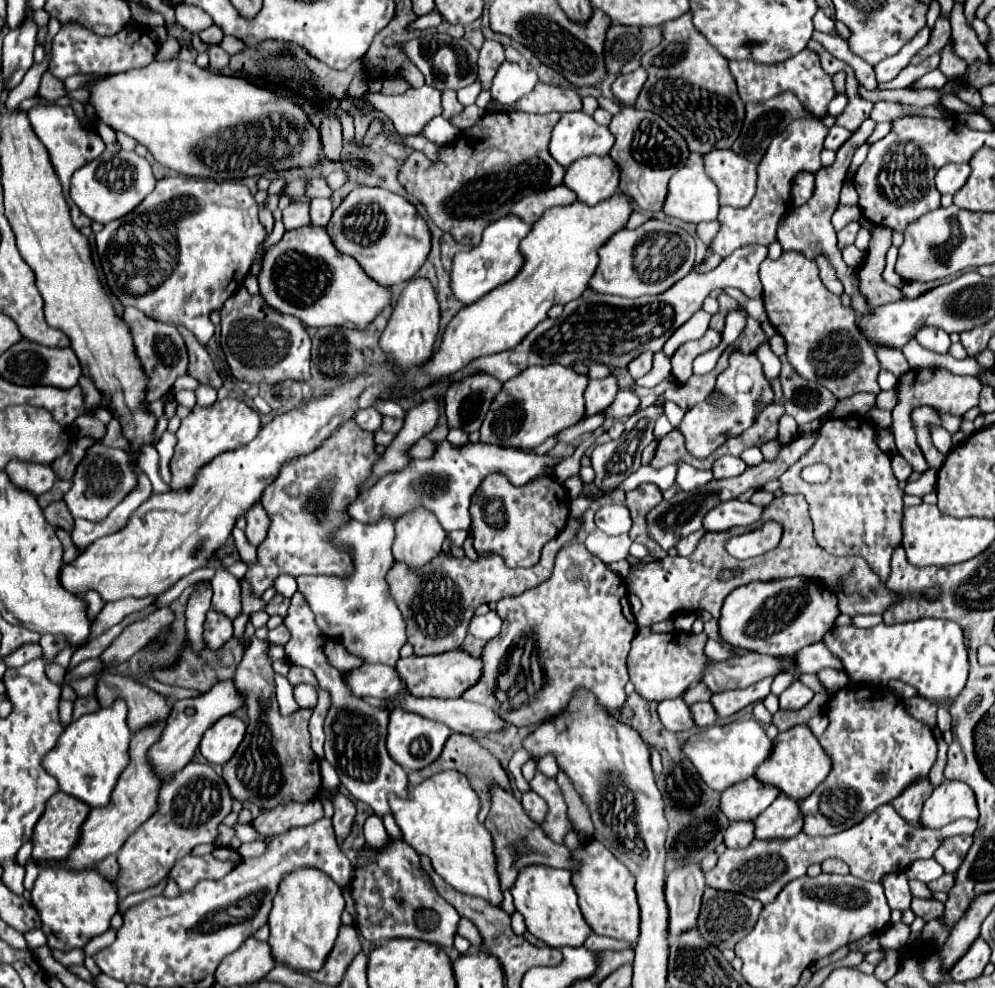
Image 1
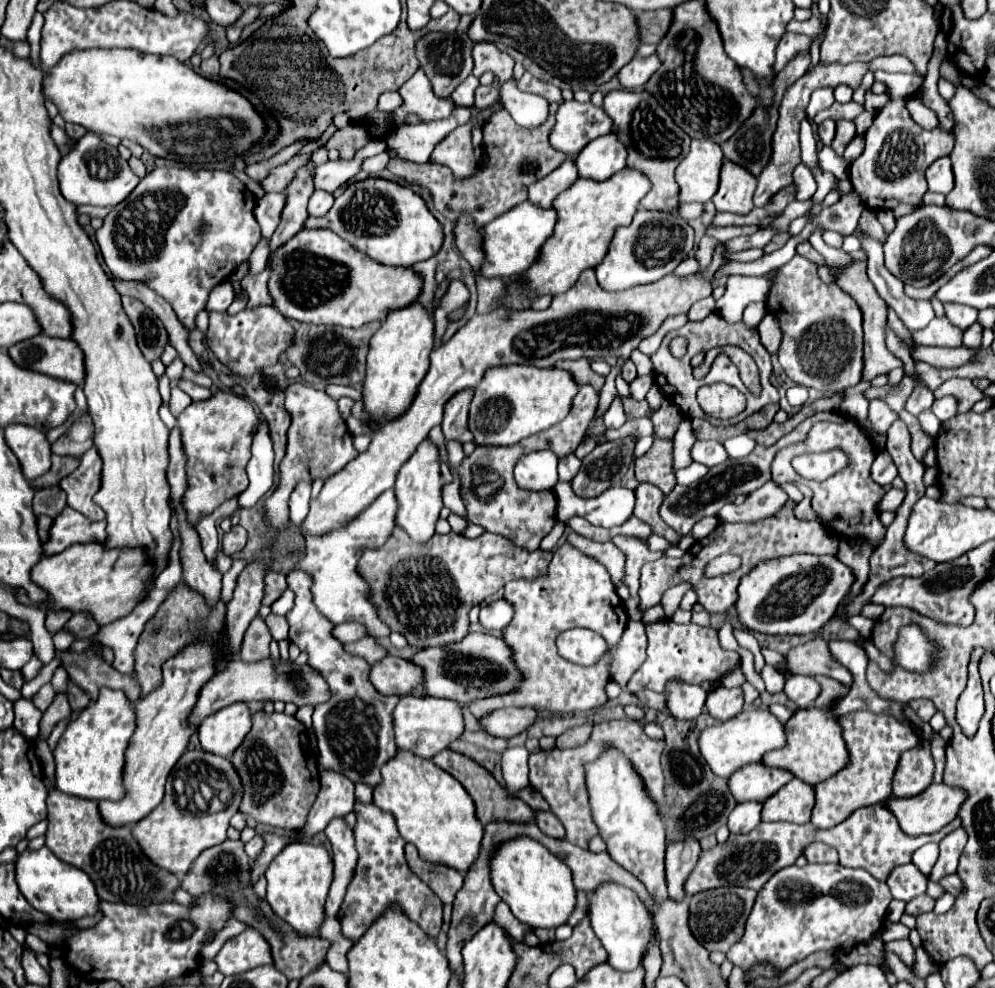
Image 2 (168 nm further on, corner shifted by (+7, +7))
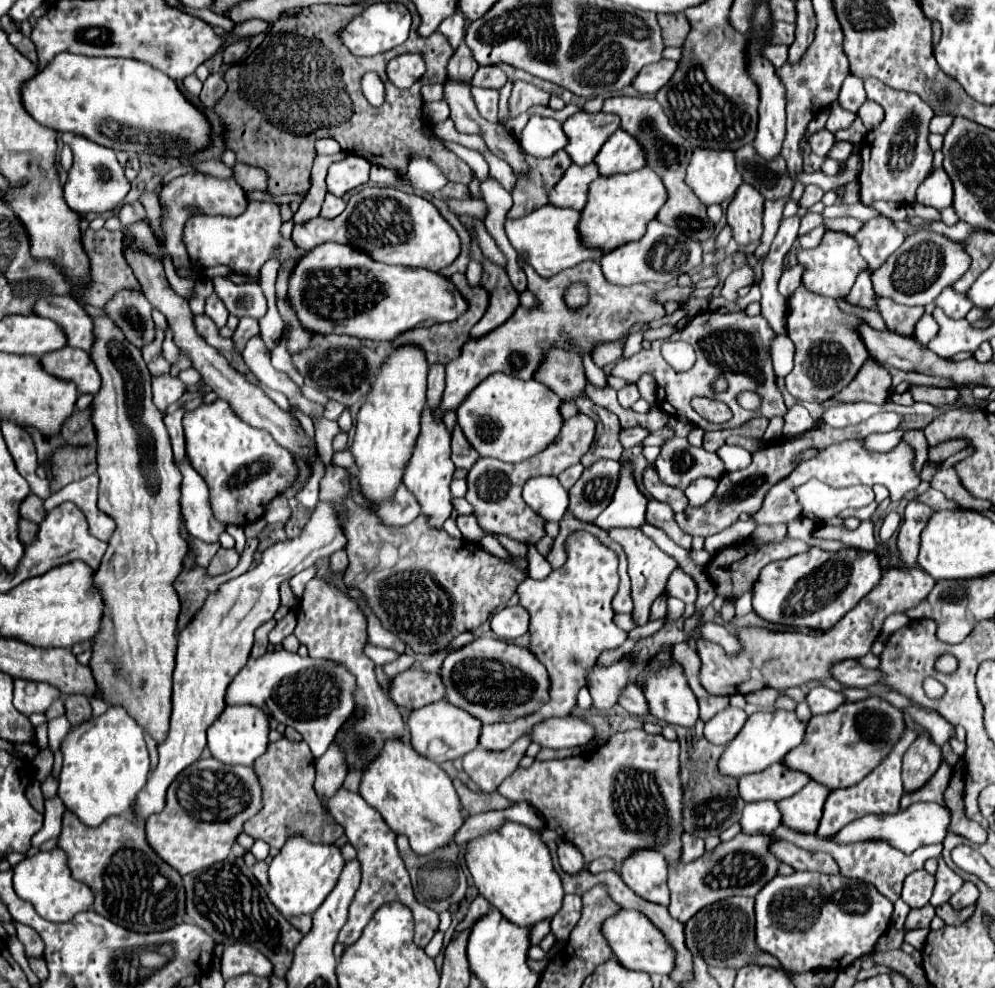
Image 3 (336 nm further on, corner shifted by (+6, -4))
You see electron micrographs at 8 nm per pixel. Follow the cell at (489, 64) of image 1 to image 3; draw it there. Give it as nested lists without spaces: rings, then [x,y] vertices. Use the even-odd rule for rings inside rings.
[[[497,65],[479,67],[479,71],[471,79],[471,85],[475,85],[475,87],[489,87],[489,89],[501,89],[505,83],[507,83],[507,75]]]

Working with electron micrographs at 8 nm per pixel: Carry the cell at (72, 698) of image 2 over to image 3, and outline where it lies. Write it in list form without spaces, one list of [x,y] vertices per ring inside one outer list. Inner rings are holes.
[[[67,695],[65,697],[65,715],[71,725],[79,725],[91,719],[89,697],[87,695]]]

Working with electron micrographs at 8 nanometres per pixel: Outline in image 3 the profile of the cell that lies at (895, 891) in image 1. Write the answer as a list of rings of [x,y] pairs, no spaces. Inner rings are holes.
[[[925,869],[913,871],[911,875],[907,875],[907,879],[903,883],[901,899],[913,909],[923,907],[929,903],[933,887],[935,887],[935,875],[929,875]]]

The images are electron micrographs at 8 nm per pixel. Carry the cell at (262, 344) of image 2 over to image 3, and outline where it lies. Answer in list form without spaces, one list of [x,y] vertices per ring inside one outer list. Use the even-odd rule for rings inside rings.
[[[197,315],[193,317],[193,323],[195,323],[195,329],[197,333],[215,349],[219,351],[233,351],[233,341],[231,339],[223,339],[219,335],[219,329],[215,327],[215,323],[211,323],[211,319],[207,319],[207,315]]]

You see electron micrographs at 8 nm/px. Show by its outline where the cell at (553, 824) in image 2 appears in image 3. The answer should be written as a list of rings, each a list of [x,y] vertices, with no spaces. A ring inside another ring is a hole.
[[[559,839],[559,863],[561,863],[561,869],[569,875],[577,875],[579,871],[585,871],[587,865],[583,861],[583,855],[579,853],[579,849],[571,843],[567,843],[565,839]]]

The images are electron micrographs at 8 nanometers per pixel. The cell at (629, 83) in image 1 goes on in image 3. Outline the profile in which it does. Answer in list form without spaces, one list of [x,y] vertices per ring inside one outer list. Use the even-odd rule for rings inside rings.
[[[661,59],[659,63],[651,63],[647,67],[643,67],[643,71],[635,77],[633,87],[641,93],[641,95],[655,95],[675,73],[677,69],[677,61],[667,61]]]

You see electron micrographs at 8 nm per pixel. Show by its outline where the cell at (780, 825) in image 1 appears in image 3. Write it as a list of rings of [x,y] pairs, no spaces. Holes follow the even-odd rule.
[[[809,781],[799,793],[779,801],[779,809],[783,815],[783,825],[799,831],[799,833],[815,833],[823,815],[823,805],[829,797],[831,789]]]

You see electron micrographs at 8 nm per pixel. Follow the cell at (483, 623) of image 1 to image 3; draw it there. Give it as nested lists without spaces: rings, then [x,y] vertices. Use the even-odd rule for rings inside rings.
[[[521,605],[505,607],[493,615],[491,629],[499,639],[515,641],[529,631],[529,613]]]

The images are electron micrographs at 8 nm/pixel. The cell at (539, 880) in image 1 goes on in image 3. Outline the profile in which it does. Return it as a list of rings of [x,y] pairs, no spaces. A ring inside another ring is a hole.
[[[505,821],[501,829],[467,841],[465,861],[479,893],[515,925],[531,927],[545,917],[553,917],[561,909],[565,893],[553,869],[551,853],[529,827]]]

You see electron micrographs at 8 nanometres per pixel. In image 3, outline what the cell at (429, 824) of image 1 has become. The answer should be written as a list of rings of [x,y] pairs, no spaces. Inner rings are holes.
[[[387,739],[387,743],[383,743],[383,751],[363,767],[359,793],[371,807],[375,807],[381,813],[385,823],[395,833],[409,837],[409,845],[417,855],[427,855],[435,851],[435,847],[441,847],[443,843],[451,843],[453,833],[465,821],[461,815],[461,801],[453,787],[451,777],[437,763],[431,763],[429,759],[421,757],[405,739]]]

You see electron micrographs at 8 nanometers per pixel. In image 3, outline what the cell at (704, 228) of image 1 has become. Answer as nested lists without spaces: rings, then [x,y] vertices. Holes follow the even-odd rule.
[[[807,185],[807,187],[805,187],[805,193],[803,193],[803,197],[801,197],[801,207],[811,207],[811,205],[819,203],[823,195],[825,195],[825,191],[823,191],[821,187],[817,187],[817,185]]]

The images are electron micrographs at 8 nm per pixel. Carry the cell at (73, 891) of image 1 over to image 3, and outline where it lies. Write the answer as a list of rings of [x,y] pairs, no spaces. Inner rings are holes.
[[[55,847],[47,853],[39,851],[37,855],[17,863],[13,867],[13,887],[15,893],[21,899],[31,901],[35,911],[47,921],[71,921],[77,913],[83,913],[93,905],[93,891],[87,889],[85,883],[79,883],[71,877],[67,855],[61,847]]]

